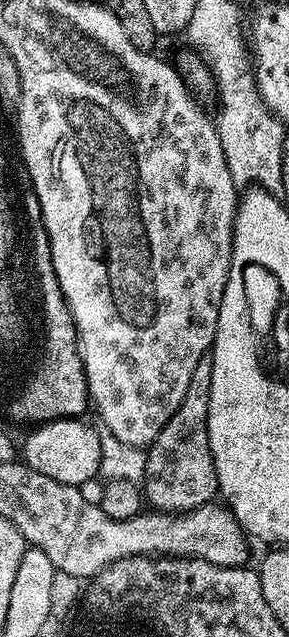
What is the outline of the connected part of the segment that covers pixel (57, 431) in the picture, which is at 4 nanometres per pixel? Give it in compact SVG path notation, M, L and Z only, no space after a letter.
M82 418L72 420L53 420L47 424L39 424L26 436L26 441L20 444L21 459L36 474L44 474L44 478L56 478L56 482L64 482L68 486L78 486L95 479L100 470L100 432L97 427L89 428L87 421Z

